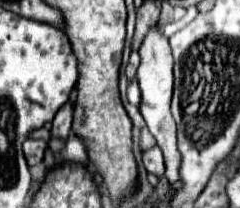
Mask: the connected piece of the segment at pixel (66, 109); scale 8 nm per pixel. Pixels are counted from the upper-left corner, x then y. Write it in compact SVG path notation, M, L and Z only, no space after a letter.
M66 103L52 121L52 137L54 139L68 139L72 131L72 105Z

